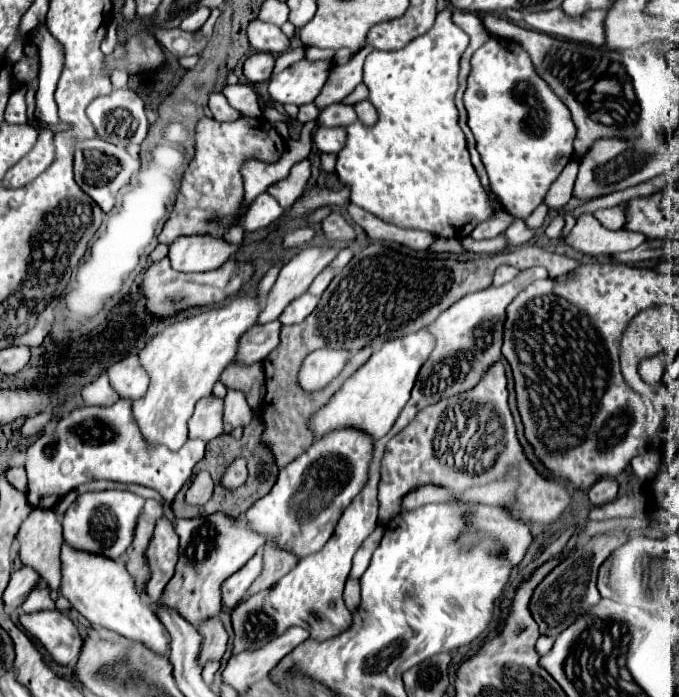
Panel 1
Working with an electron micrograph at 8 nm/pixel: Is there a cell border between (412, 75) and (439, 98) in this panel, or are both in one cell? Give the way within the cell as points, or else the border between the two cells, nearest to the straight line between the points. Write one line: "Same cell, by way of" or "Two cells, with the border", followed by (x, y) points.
Same cell, by way of (429, 81)

